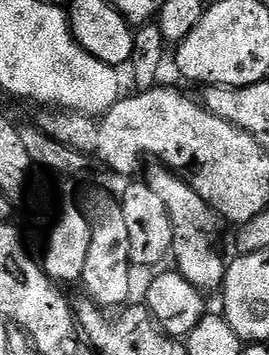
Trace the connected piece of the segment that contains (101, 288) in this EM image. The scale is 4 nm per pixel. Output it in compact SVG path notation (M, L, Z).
M92 189L78 201L78 205L87 217L89 227L89 250L86 251L86 267L82 278L82 285L88 288L87 296L101 307L127 306L134 266L130 262L129 228L125 224L121 198L104 189Z

